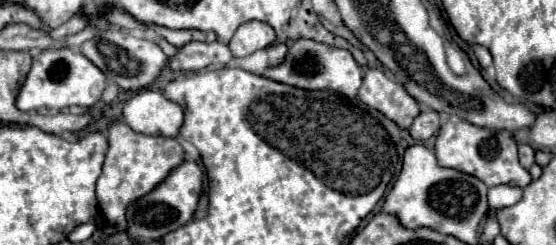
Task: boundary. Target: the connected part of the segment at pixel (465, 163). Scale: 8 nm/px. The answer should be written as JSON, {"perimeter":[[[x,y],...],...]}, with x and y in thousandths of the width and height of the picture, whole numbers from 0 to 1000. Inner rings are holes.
{"perimeter":[[[802,494],[791,518],[791,543],[784,559],[784,649],[791,682],[813,682],[853,714],[867,731],[878,763],[892,763],[903,747],[928,747],[932,763],[946,763],[957,739],[950,690],[942,690],[932,657],[932,600],[921,559],[903,535],[863,527],[842,494]]]}

